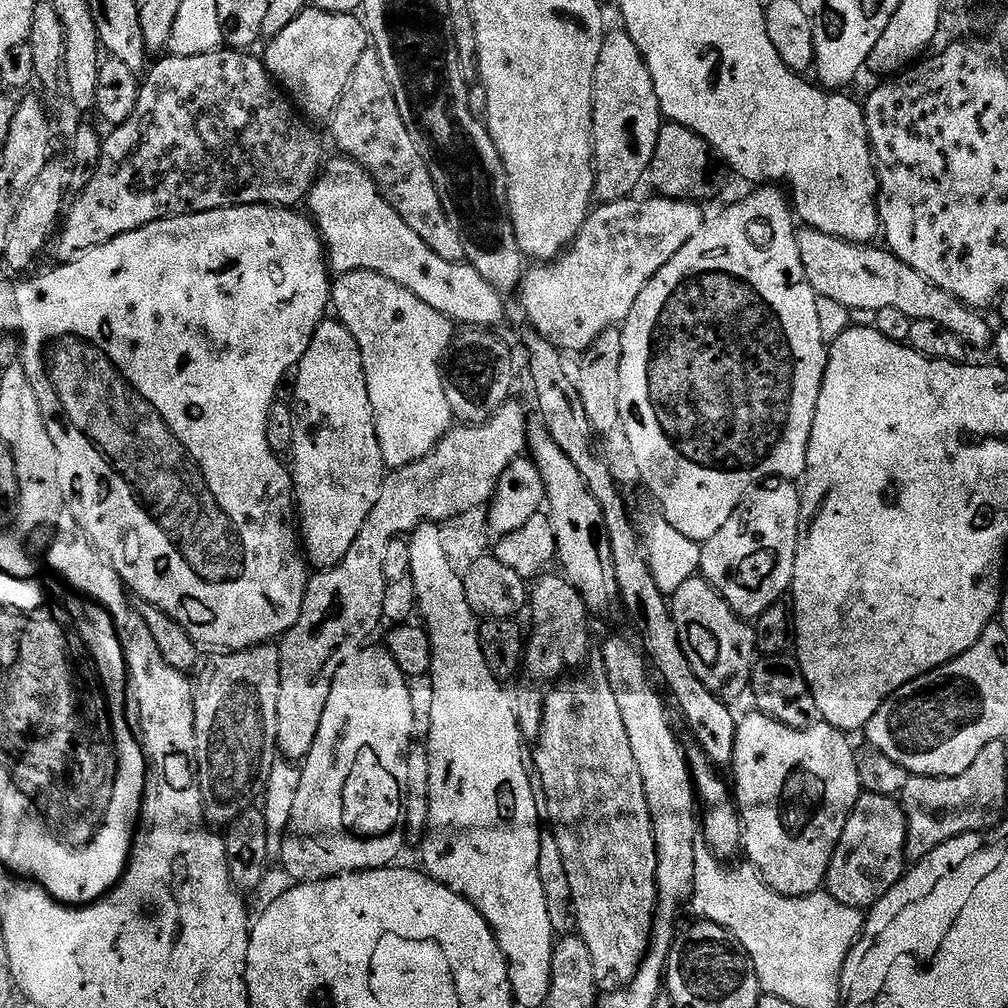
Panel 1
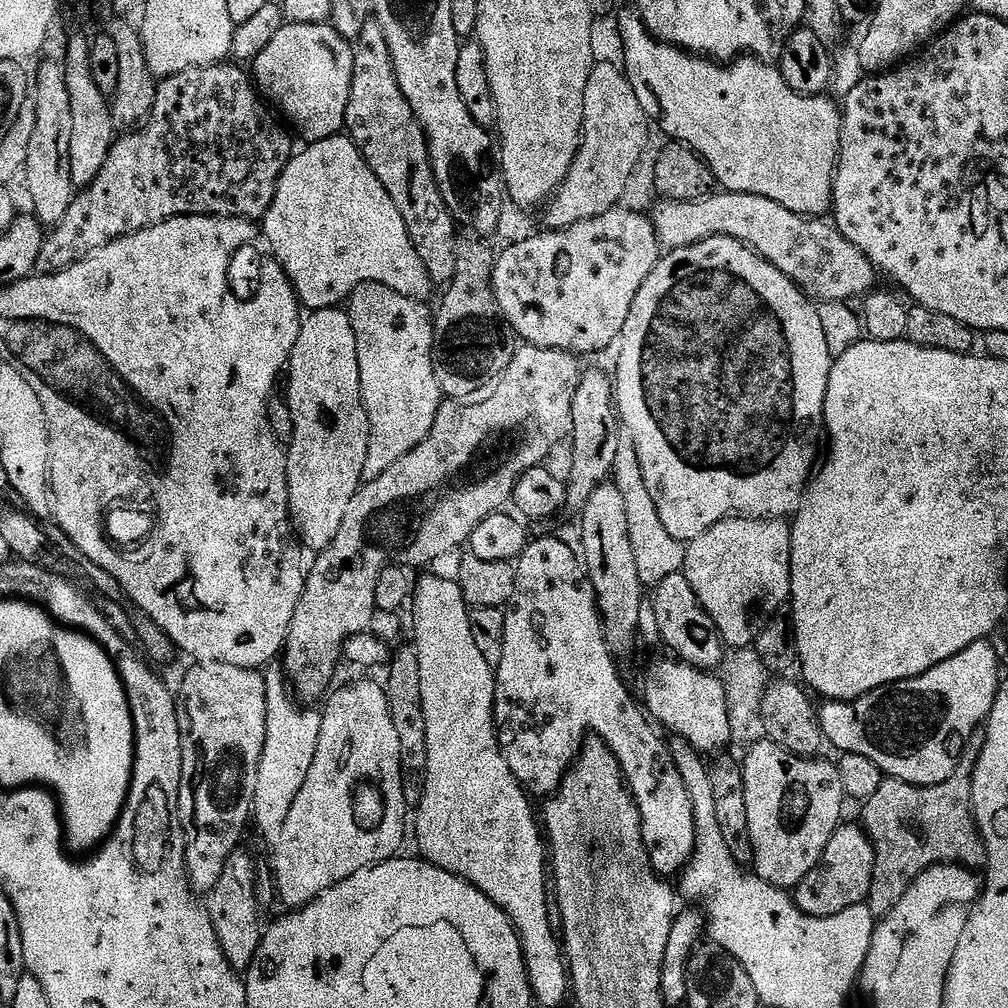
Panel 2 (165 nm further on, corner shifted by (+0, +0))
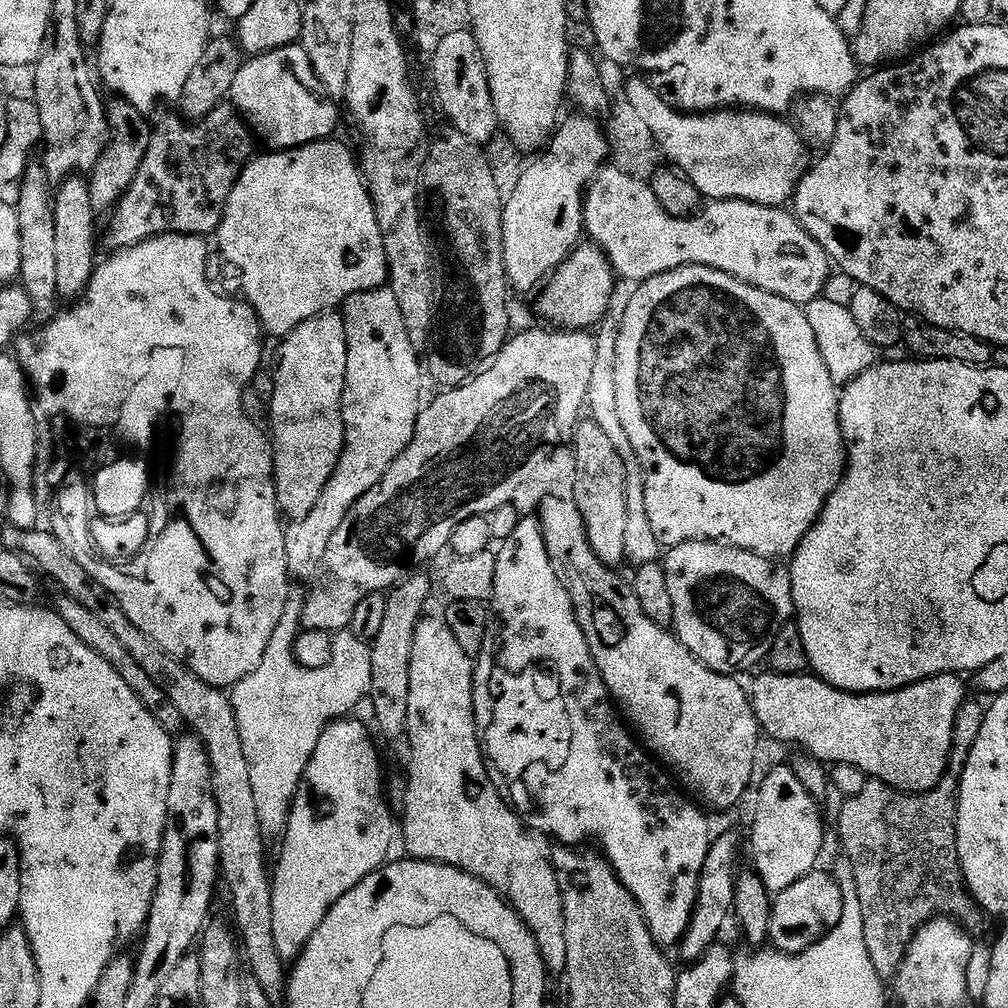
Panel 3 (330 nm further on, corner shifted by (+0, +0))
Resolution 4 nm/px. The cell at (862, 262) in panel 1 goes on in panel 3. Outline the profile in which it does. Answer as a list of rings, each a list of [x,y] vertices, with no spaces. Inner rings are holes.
[[[604,60],[599,63],[599,74],[611,100],[610,112],[613,113],[606,130],[611,145],[618,146],[618,152],[614,154],[615,164],[609,163],[601,168],[585,193],[584,225],[585,233],[607,254],[616,274],[621,279],[640,284],[684,265],[708,265],[801,306],[807,306],[811,300],[817,299],[823,293],[830,275],[830,261],[826,250],[822,250],[820,243],[801,226],[791,211],[783,207],[751,204],[748,200],[717,200],[690,217],[674,216],[666,211],[657,198],[655,185],[647,181],[659,171],[660,151],[647,123],[638,117],[634,106],[630,104],[625,71],[620,64]]]

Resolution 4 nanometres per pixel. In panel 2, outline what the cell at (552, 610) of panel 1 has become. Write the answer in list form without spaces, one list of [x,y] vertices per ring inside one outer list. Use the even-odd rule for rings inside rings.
[[[549,534],[533,539],[515,561],[514,567],[516,589],[504,613],[504,657],[494,669],[494,714],[500,738],[500,753],[506,758],[506,766],[510,766],[514,778],[529,797],[547,798],[560,789],[560,783],[564,781],[568,769],[576,763],[586,737],[591,734],[601,740],[612,751],[614,758],[618,758],[624,779],[628,782],[632,797],[636,799],[652,869],[661,878],[672,878],[668,876],[675,877],[683,873],[696,845],[694,806],[690,806],[690,796],[671,756],[669,745],[665,738],[663,740],[659,736],[661,733],[654,727],[637,697],[635,700],[628,693],[628,688],[612,661],[614,653],[608,647],[608,639],[604,637],[604,622],[600,619],[600,609],[596,606],[596,592],[588,580],[582,560],[575,556],[563,539]]]

